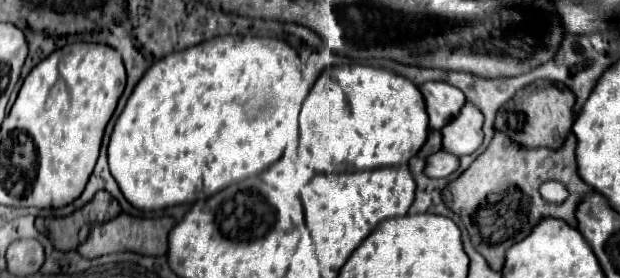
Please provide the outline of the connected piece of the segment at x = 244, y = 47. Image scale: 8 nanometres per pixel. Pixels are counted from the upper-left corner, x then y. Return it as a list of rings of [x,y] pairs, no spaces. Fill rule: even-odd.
[[[221,36],[221,38],[201,42],[193,48],[187,48],[187,50],[165,56],[163,60],[153,64],[153,68],[149,68],[149,72],[141,78],[141,84],[137,84],[137,88],[133,90],[133,94],[127,100],[127,106],[125,106],[123,114],[119,116],[119,120],[113,128],[113,134],[111,134],[109,170],[111,170],[113,178],[117,180],[123,196],[139,210],[159,210],[159,208],[167,208],[167,206],[175,206],[175,204],[191,204],[199,198],[213,196],[215,192],[219,192],[221,188],[227,188],[229,184],[235,184],[237,180],[245,180],[249,176],[255,176],[255,174],[263,172],[265,168],[269,168],[273,162],[277,162],[283,156],[285,136],[283,136],[281,122],[285,120],[287,102],[293,102],[295,98],[299,100],[299,96],[303,94],[303,90],[301,90],[303,82],[305,80],[303,80],[303,74],[301,74],[301,60],[299,60],[295,48],[291,48],[287,42],[277,40],[277,38]]]

